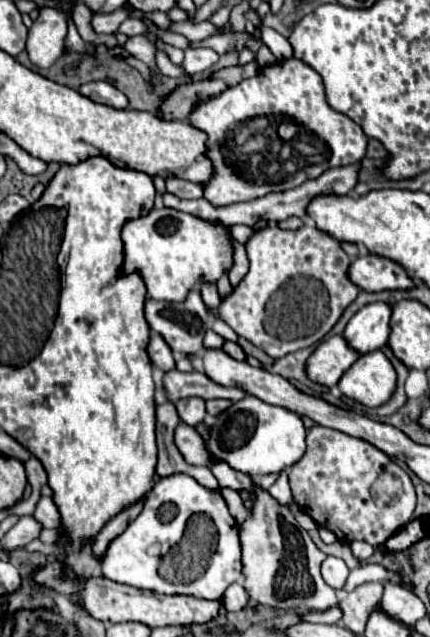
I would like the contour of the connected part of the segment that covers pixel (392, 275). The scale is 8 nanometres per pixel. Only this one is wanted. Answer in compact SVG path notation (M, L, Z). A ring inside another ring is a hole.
M378 255L354 259L350 279L364 291L394 291L414 287L414 281L406 275L402 265Z

